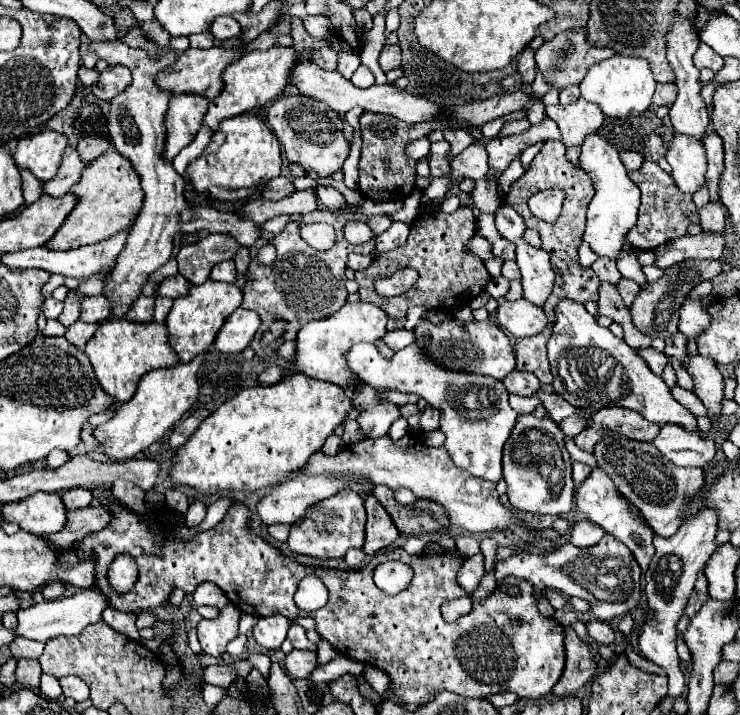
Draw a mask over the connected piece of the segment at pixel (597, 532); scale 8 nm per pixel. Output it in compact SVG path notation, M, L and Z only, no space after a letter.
M578 520L572 524L568 540L578 548L588 548L588 546L594 546L596 542L600 542L602 536L604 536L604 530L600 526L596 526L590 520Z

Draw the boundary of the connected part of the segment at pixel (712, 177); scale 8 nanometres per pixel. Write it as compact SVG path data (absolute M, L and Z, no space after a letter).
M706 132L702 140L706 154L708 154L708 172L706 178L710 180L710 200L718 200L718 178L724 170L724 148L722 140L716 132Z

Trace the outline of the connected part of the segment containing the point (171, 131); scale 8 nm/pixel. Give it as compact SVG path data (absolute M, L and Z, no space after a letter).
M174 96L168 104L166 112L166 142L164 142L164 160L172 160L182 148L186 148L198 128L202 126L202 118L208 110L208 100L202 96Z

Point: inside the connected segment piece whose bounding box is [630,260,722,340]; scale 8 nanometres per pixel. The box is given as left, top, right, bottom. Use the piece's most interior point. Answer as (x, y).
(655, 311)

